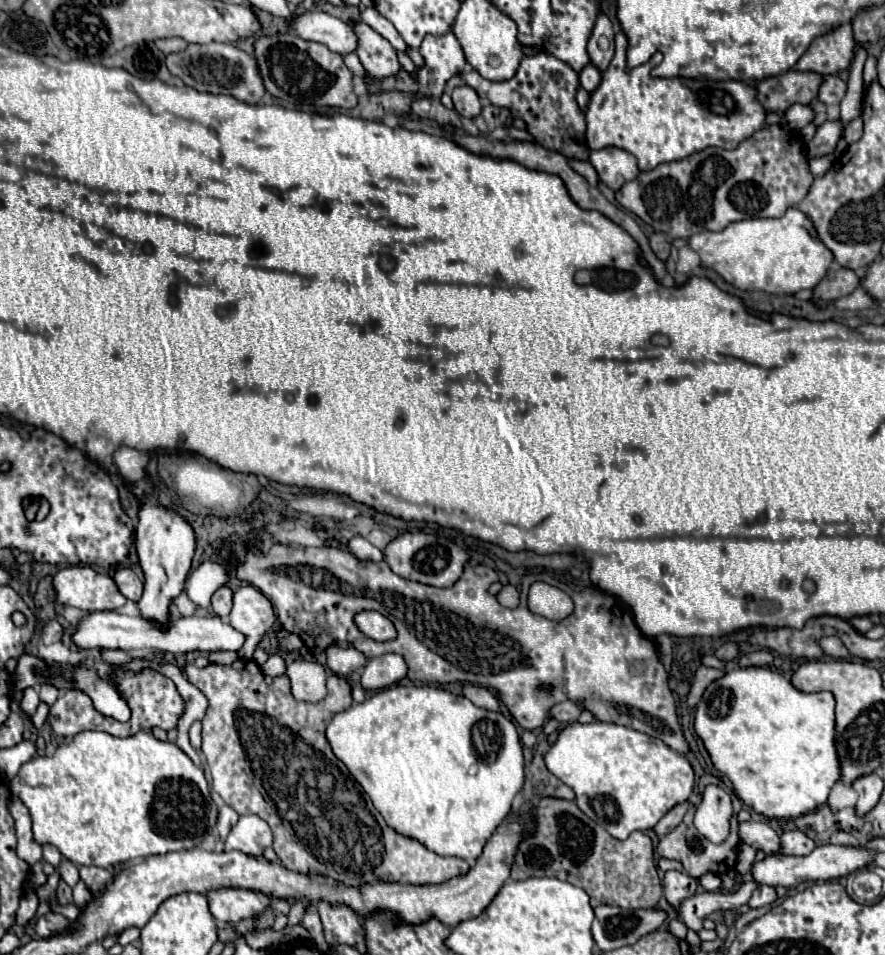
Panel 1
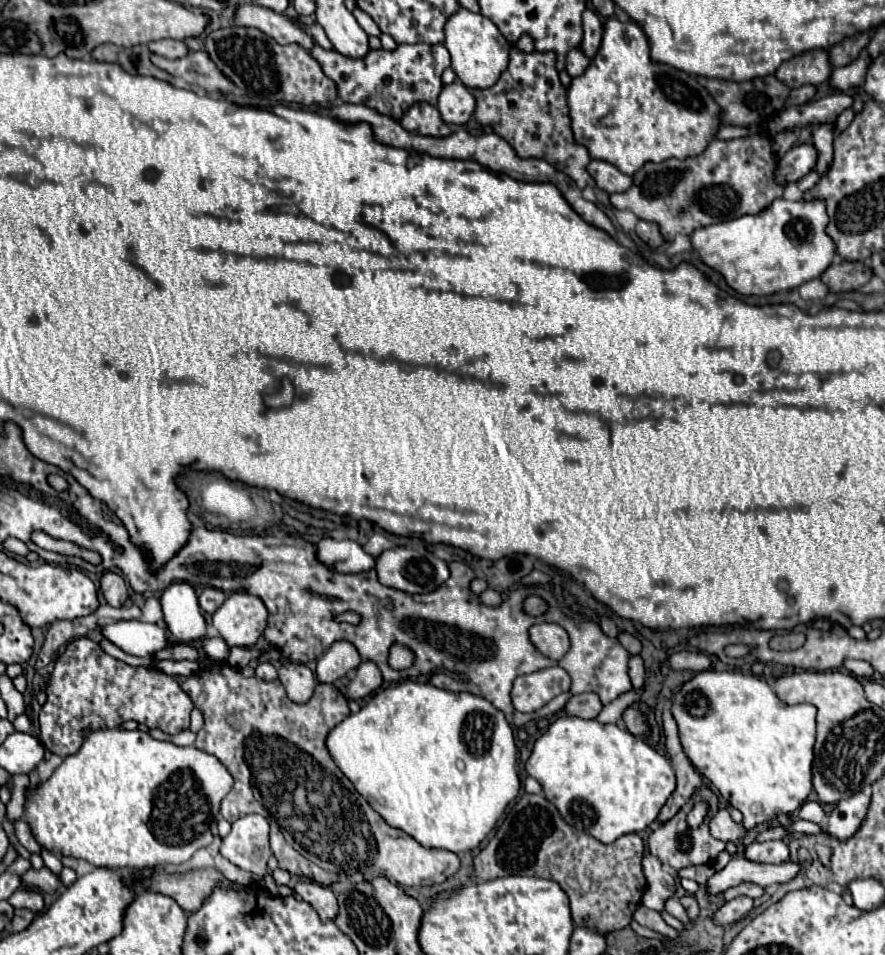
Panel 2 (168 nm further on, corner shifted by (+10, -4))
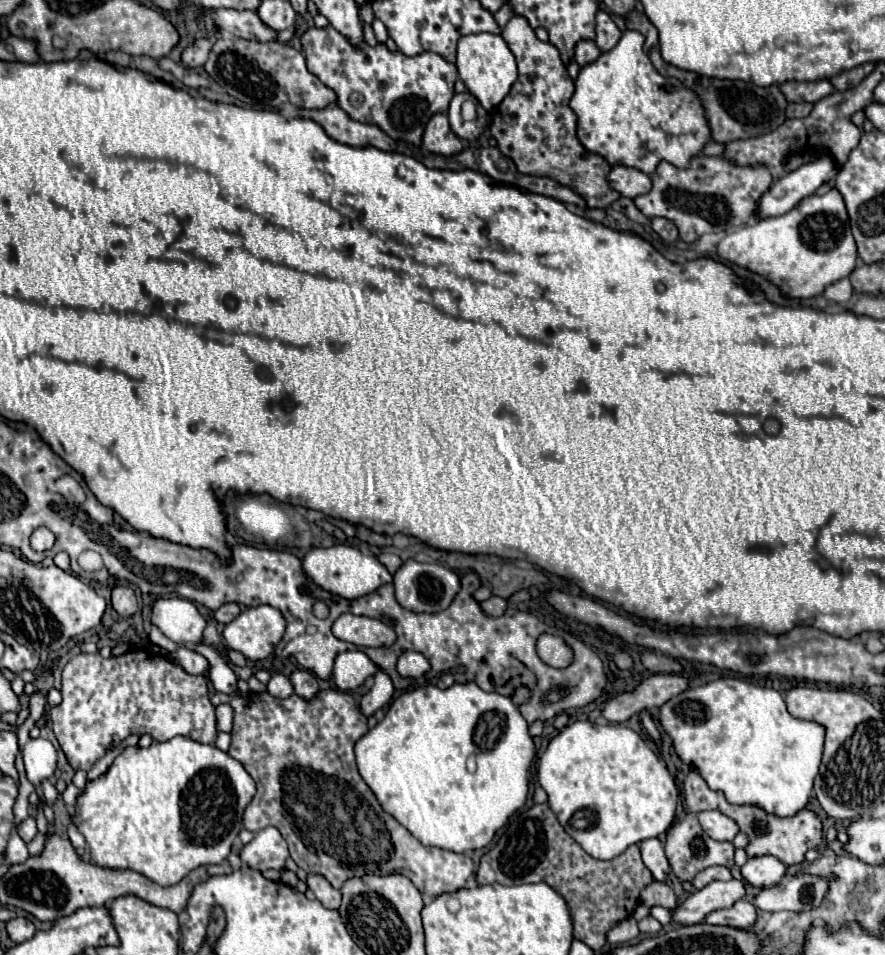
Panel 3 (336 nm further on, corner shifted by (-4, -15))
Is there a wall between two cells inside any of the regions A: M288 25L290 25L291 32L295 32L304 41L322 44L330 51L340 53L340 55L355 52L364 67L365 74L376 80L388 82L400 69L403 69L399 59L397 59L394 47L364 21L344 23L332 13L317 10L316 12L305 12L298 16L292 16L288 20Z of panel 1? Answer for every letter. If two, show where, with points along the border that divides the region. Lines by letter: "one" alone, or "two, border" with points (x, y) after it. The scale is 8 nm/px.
A: two, border (349, 23), (356, 38), (355, 52)

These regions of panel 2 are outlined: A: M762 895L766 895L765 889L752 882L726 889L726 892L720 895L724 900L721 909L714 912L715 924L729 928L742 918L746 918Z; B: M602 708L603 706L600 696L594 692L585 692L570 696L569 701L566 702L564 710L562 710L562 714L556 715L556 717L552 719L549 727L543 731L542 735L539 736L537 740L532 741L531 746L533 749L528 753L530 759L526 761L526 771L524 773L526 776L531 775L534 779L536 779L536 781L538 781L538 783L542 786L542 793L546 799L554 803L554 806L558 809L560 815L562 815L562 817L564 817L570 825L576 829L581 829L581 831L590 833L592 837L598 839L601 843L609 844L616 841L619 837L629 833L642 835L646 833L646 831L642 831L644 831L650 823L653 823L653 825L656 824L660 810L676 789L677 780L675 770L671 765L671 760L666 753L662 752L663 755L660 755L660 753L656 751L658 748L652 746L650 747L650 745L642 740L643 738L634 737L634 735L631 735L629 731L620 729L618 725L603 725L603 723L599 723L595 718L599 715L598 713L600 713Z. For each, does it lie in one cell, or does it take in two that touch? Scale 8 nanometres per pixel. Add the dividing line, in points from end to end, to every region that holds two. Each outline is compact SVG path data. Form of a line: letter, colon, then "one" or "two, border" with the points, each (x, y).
A: two, border (724, 901), (740, 895), (750, 896), (756, 901)
B: two, border (562, 713), (578, 716), (594, 719)

